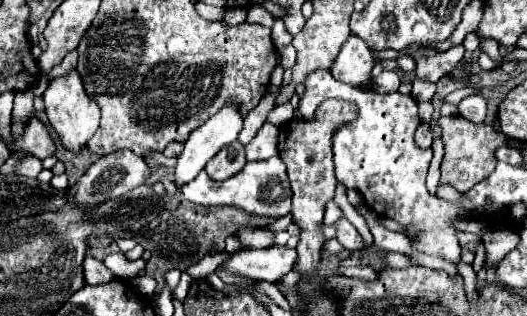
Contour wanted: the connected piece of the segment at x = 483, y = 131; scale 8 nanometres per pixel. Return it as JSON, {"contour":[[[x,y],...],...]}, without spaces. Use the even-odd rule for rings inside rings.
{"contour":[[[462,116],[438,118],[436,124],[442,130],[442,142],[444,142],[440,184],[448,184],[448,186],[456,188],[458,192],[466,194],[466,190],[470,190],[476,182],[480,182],[494,170],[494,166],[496,166],[494,152],[496,152],[496,148],[506,146],[508,136],[502,132],[496,132],[492,128],[492,124],[474,124]]]}

